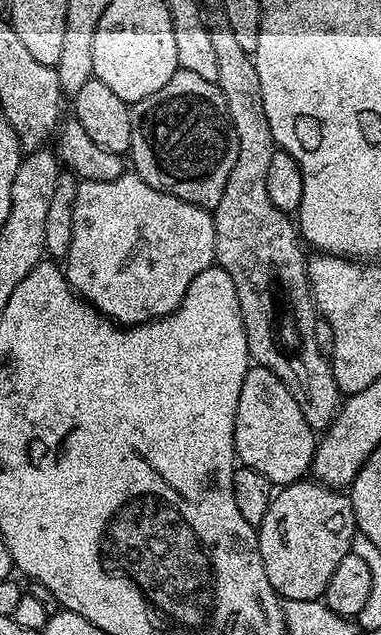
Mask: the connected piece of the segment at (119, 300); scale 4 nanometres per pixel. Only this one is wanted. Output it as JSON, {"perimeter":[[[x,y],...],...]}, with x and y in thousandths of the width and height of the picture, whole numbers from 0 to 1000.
{"perimeter":[[[346,271],[310,283],[213,285],[194,309],[194,372],[163,424],[181,450],[257,493],[318,513],[362,513],[451,494],[478,479],[499,441],[567,409],[562,346],[549,332],[394,296]]]}

